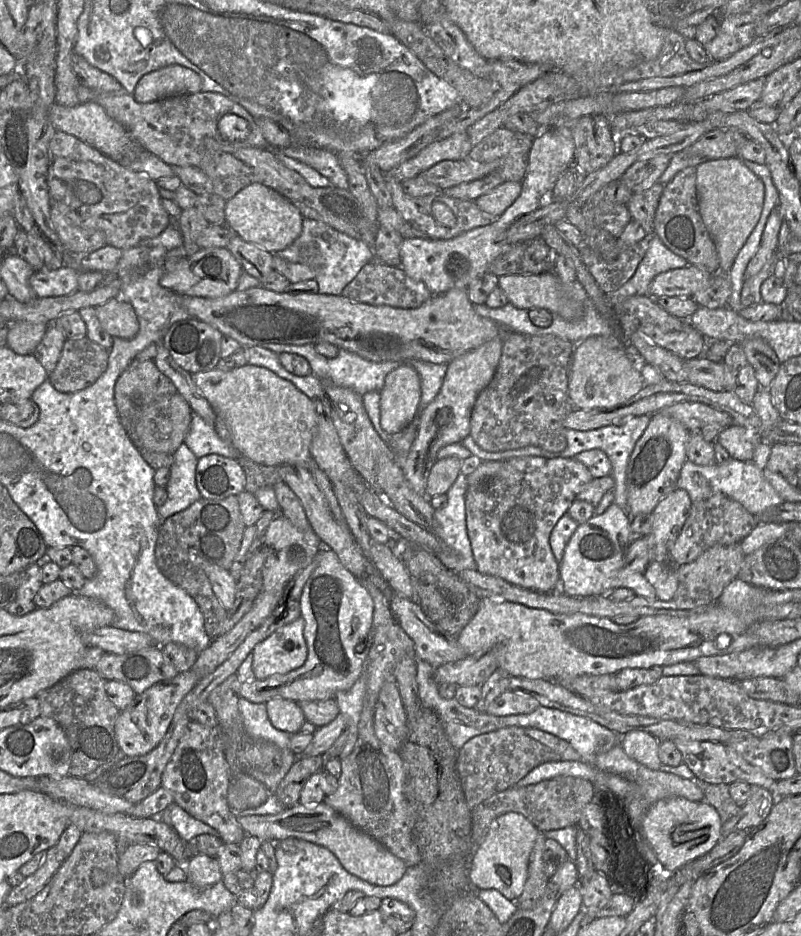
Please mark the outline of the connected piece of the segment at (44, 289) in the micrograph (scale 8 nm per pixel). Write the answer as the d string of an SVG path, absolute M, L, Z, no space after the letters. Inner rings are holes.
M73 267L55 270L42 268L30 277L29 284L36 298L59 297L78 291L80 271Z

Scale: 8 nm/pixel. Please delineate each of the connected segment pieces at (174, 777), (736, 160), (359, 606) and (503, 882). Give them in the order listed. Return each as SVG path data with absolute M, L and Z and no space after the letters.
M190 721L187 729L167 763L161 787L170 791L177 803L192 817L211 826L218 832L222 843L240 844L246 836L227 800L232 771L225 758L219 727L208 727Z
M738 156L707 160L695 168L698 210L716 245L720 272L726 274L760 219L764 184Z
M322 545L318 566L305 583L300 597L300 612L305 621L304 637L308 647L306 662L287 674L274 675L264 680L244 682L241 697L253 703L266 703L275 698L303 701L333 699L338 692L349 690L364 670L368 654L366 641L373 624L374 601L364 584L338 559L336 553Z
M509 812L496 818L468 863L471 884L476 890L496 889L507 899L517 901L524 889L530 854L539 834L538 828L522 814Z

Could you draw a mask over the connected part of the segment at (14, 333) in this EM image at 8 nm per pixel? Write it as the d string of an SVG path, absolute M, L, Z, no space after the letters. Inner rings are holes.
M17 321L9 323L7 346L20 355L33 354L50 323Z

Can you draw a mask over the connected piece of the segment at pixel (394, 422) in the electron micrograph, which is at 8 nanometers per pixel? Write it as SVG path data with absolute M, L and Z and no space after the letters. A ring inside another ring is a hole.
M403 364L388 373L380 392L381 427L390 437L393 437L420 413L419 374L412 366Z

